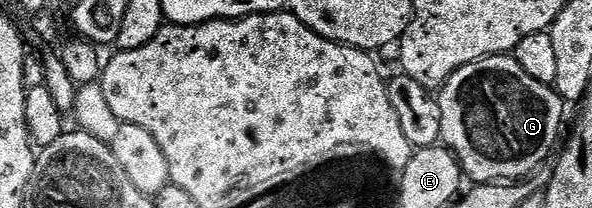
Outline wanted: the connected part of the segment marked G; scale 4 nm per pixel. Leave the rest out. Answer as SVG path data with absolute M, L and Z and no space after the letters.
M498 55L495 57L484 57L475 63L467 63L463 67L456 69L451 76L446 79L444 85L440 86L439 95L436 101L439 105L439 110L442 112L442 129L441 138L444 148L456 157L457 162L461 164L462 174L466 178L470 177L470 182L473 183L512 183L520 181L534 173L539 168L546 164L545 160L549 157L549 152L553 148L556 150L557 136L561 133L561 116L564 115L566 106L563 104L561 96L557 94L556 89L539 83L539 79L531 79L531 75L527 75L527 71L523 71L523 67L519 67L519 63L512 55Z

